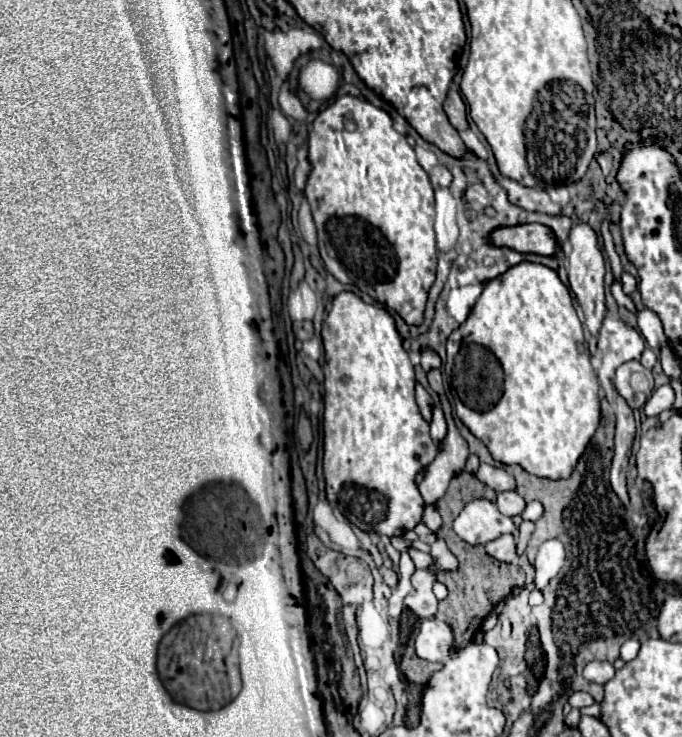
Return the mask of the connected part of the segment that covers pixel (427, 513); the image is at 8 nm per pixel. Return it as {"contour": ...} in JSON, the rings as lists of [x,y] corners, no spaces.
{"contour":[[[430,504],[430,506],[426,506],[424,508],[424,516],[422,516],[422,522],[432,530],[432,532],[436,532],[438,528],[440,528],[440,524],[442,524],[442,518],[440,518],[440,514],[438,514],[438,510]]]}

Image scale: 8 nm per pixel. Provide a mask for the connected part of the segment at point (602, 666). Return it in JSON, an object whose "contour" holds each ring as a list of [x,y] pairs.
{"contour":[[[592,662],[584,668],[584,678],[598,684],[604,684],[606,680],[610,680],[612,674],[614,674],[614,666],[610,662]]]}

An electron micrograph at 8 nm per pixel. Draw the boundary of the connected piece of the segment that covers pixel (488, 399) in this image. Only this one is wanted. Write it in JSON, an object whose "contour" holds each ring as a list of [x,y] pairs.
{"contour":[[[520,262],[490,280],[468,314],[466,322],[458,328],[464,342],[476,342],[482,346],[462,346],[454,358],[452,388],[460,400],[455,400],[455,413],[462,424],[486,444],[492,458],[502,464],[518,464],[528,474],[558,480],[568,478],[584,454],[594,430],[600,422],[600,394],[598,378],[590,364],[588,344],[584,338],[582,322],[572,306],[568,288],[560,282],[556,270],[534,264]]]}

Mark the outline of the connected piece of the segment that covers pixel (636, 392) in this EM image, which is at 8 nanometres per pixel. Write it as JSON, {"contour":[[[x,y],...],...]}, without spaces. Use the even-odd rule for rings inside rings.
{"contour":[[[634,360],[618,366],[614,384],[618,394],[624,396],[632,408],[640,408],[652,396],[654,376],[652,376],[652,370],[640,364],[640,360]],[[642,382],[644,382],[644,390],[642,390]]]}

